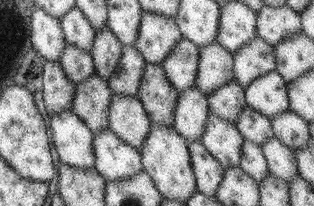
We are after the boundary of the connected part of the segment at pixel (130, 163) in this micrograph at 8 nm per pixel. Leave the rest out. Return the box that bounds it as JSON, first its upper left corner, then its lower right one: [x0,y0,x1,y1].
[93,127,143,181]

